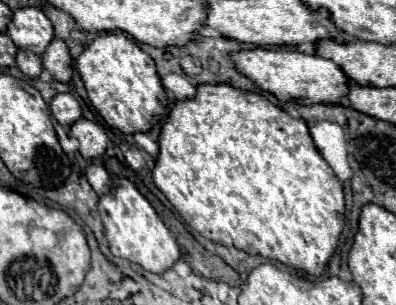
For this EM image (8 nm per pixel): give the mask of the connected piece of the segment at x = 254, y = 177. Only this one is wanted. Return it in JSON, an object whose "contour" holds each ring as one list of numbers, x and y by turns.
{"contour":[[198,85,198,93,196,93,194,99,178,101,172,107,168,121,162,125,158,145,160,145,160,155,158,155,156,167,152,171,154,183,166,195,166,199,178,209,182,219,194,231,198,231,202,237,206,237,214,243,220,243,220,245,226,245,226,247,232,245,232,247,246,251,250,255,260,255,260,257,266,257,266,259,280,261,288,267,294,267,294,269,304,271,304,273,314,275,314,277,318,277,326,271,328,261,332,259,332,255,338,247,338,237,344,229,344,191,342,191,342,183,336,179,334,171,328,167,324,157,316,151,316,145,312,141,312,135,310,135,304,119,290,117,286,111,272,105,266,97,262,97,258,93,234,89,232,85]]}

